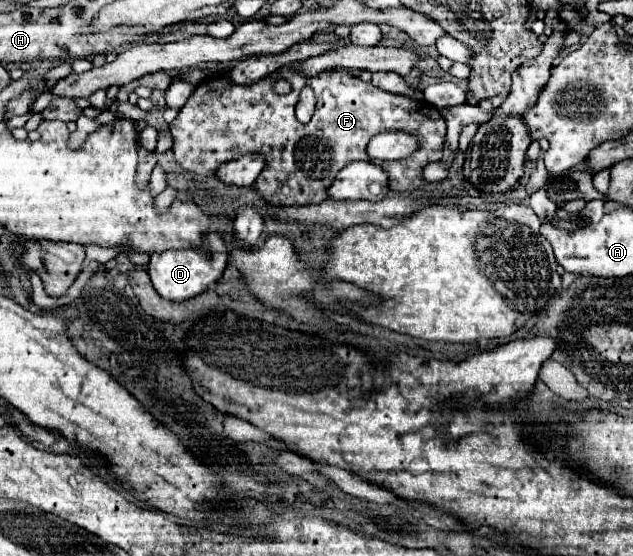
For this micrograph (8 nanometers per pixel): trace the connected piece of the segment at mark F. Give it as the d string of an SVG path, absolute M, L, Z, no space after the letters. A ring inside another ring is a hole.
M285 65L255 85L235 85L229 79L229 71L219 77L203 79L193 95L187 99L177 119L169 125L175 139L173 153L175 161L191 173L213 175L215 169L231 159L247 153L265 155L265 167L253 183L253 189L263 195L271 205L311 205L327 199L327 189L333 185L337 173L353 161L371 161L367 155L367 143L371 137L383 131L405 131L413 133L419 141L415 153L399 161L379 161L389 173L389 187L393 191L411 193L425 187L423 167L443 159L445 123L439 111L429 103L417 103L403 95L393 95L383 89L365 83L363 79L347 73L329 69L315 77L307 77L297 71L295 65ZM275 79L289 79L291 93L277 95L271 85ZM309 85L315 89L317 107L313 119L303 125L295 117L295 105L301 89ZM285 173L287 181L281 185L277 175Z

